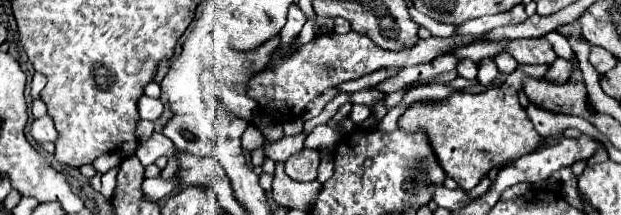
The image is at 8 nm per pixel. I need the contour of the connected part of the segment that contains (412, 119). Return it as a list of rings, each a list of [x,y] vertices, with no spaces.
[[[521,65],[507,75],[503,85],[491,87],[479,95],[455,93],[435,105],[427,105],[423,101],[413,103],[399,119],[399,127],[409,133],[425,129],[447,177],[457,181],[461,189],[471,191],[493,167],[511,165],[519,157],[537,151],[545,141],[545,137],[533,129],[533,123],[517,99],[525,71],[545,73],[547,65]]]

